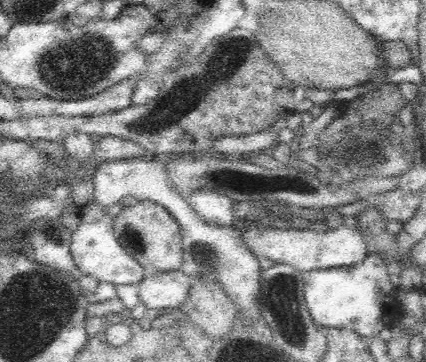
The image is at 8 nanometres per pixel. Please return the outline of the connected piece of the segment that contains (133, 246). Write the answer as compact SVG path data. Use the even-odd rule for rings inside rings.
M149 199L139 201L129 207L124 206L114 219L115 236L119 243L145 269L147 275L154 272L166 272L181 269L183 261L182 234L179 223L171 216L168 209L153 203Z

